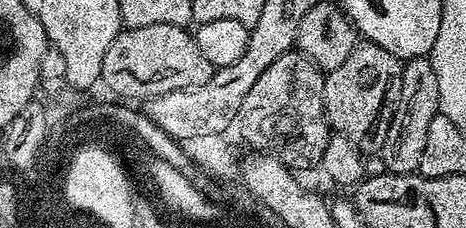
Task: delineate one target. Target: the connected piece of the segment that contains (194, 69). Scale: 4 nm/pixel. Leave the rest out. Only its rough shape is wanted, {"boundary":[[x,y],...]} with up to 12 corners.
{"boundary":[[187,27],[123,28],[101,85],[145,100],[208,84]]}

